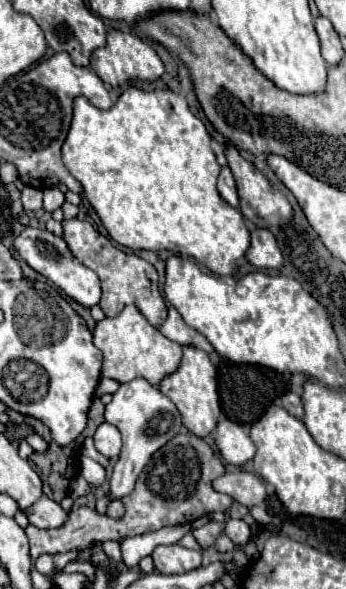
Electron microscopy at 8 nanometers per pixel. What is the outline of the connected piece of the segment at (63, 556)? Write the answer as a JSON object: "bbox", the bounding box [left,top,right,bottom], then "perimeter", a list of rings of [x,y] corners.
{"bbox":[54,551,76,573],"perimeter":[[[68,551],[68,553],[58,553],[56,557],[54,557],[54,569],[56,569],[56,573],[60,573],[70,561],[76,561],[76,551]]]}

